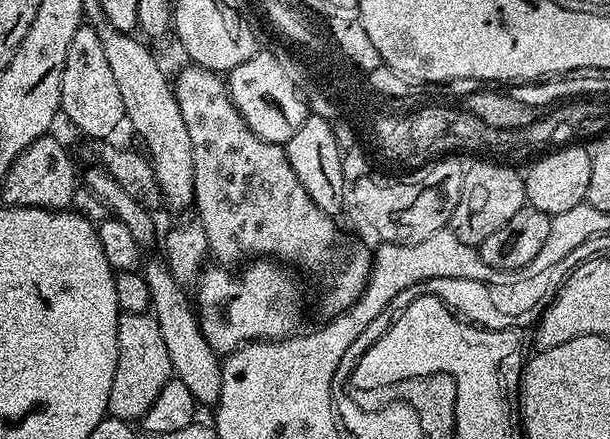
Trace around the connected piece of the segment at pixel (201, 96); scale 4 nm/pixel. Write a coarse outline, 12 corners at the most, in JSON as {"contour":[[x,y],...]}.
{"contour":[[221,73],[174,87],[194,154],[194,212],[220,266],[271,258],[332,272],[328,318],[358,302],[372,252],[285,145],[250,130]]}

